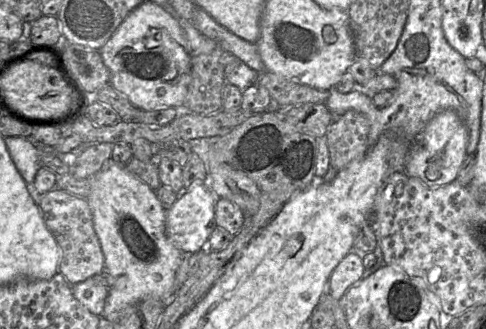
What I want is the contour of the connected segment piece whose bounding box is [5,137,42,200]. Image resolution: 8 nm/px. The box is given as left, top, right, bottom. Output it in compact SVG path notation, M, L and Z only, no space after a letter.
M7 137L6 148L13 163L26 183L26 188L35 199L42 198L34 185L37 171L41 168L39 161L39 150L32 144L29 138Z

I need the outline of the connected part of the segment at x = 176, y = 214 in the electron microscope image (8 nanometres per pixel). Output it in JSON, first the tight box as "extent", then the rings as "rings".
{"extent":[166,183,219,255],"rings":[[[197,183],[190,187],[182,196],[178,196],[172,207],[166,211],[166,234],[168,239],[184,254],[192,255],[202,249],[216,228],[215,206],[219,197],[204,183]]]}

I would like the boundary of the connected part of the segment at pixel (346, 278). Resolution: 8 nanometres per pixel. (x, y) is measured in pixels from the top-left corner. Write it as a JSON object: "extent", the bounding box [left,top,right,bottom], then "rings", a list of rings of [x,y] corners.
{"extent":[328,252,363,300],"rings":[[[349,252],[330,275],[328,293],[332,298],[341,300],[347,290],[363,278],[363,273],[362,254]]]}

